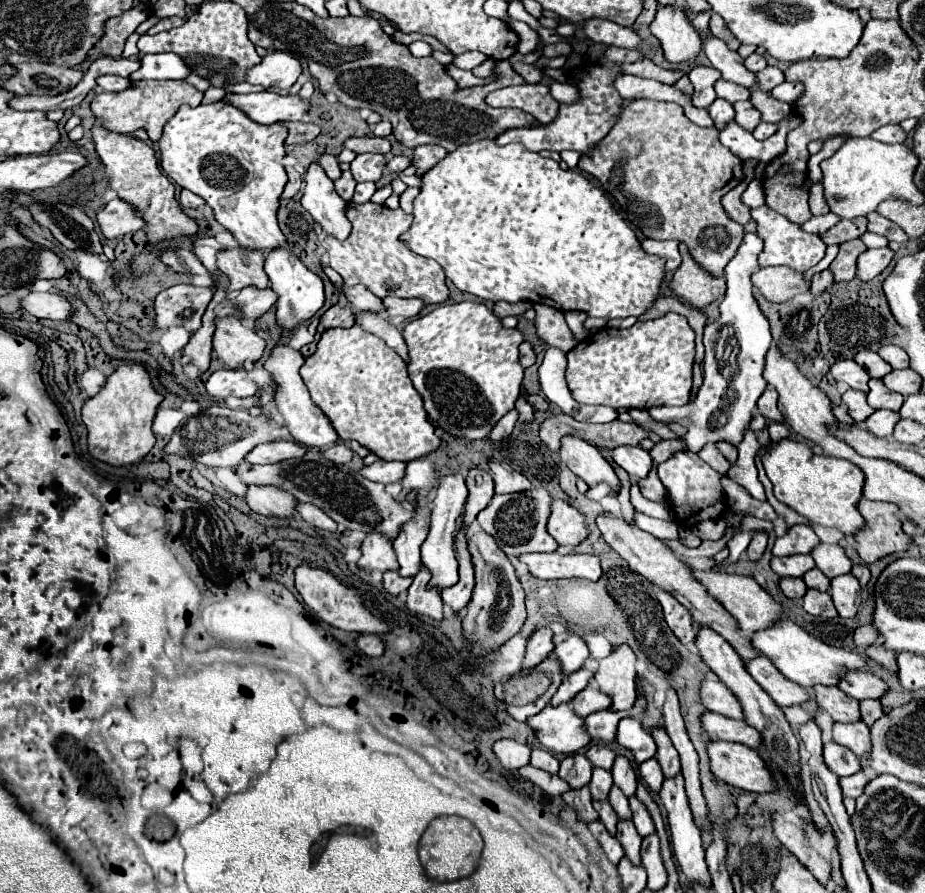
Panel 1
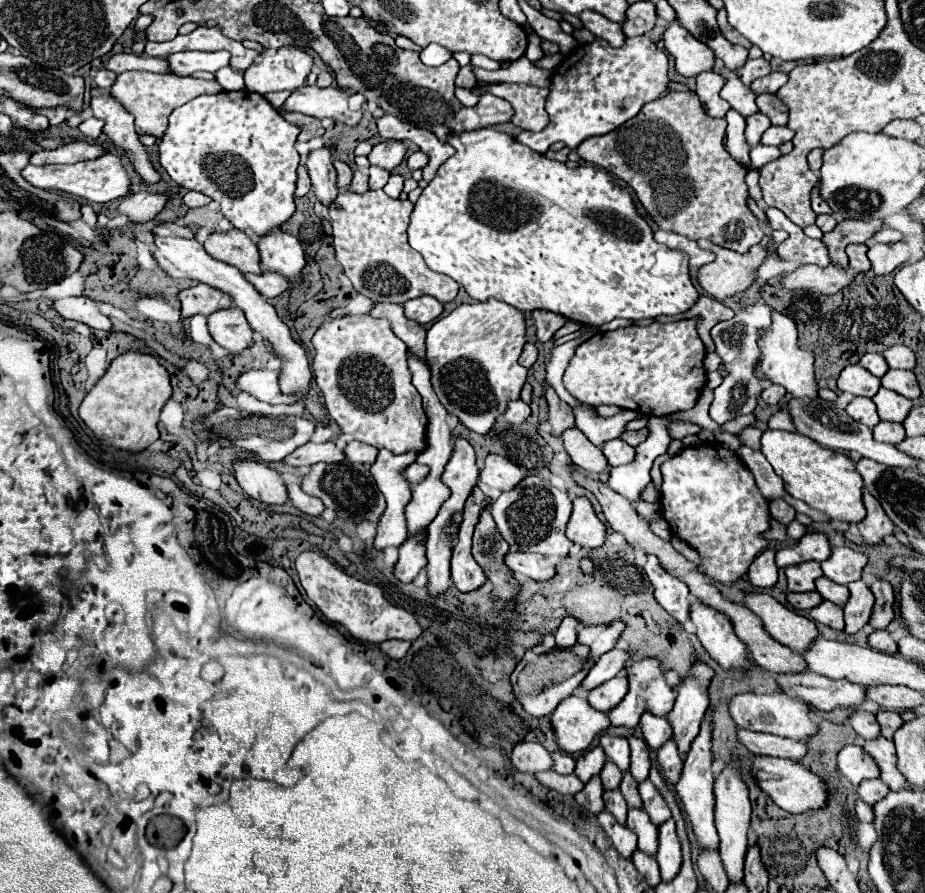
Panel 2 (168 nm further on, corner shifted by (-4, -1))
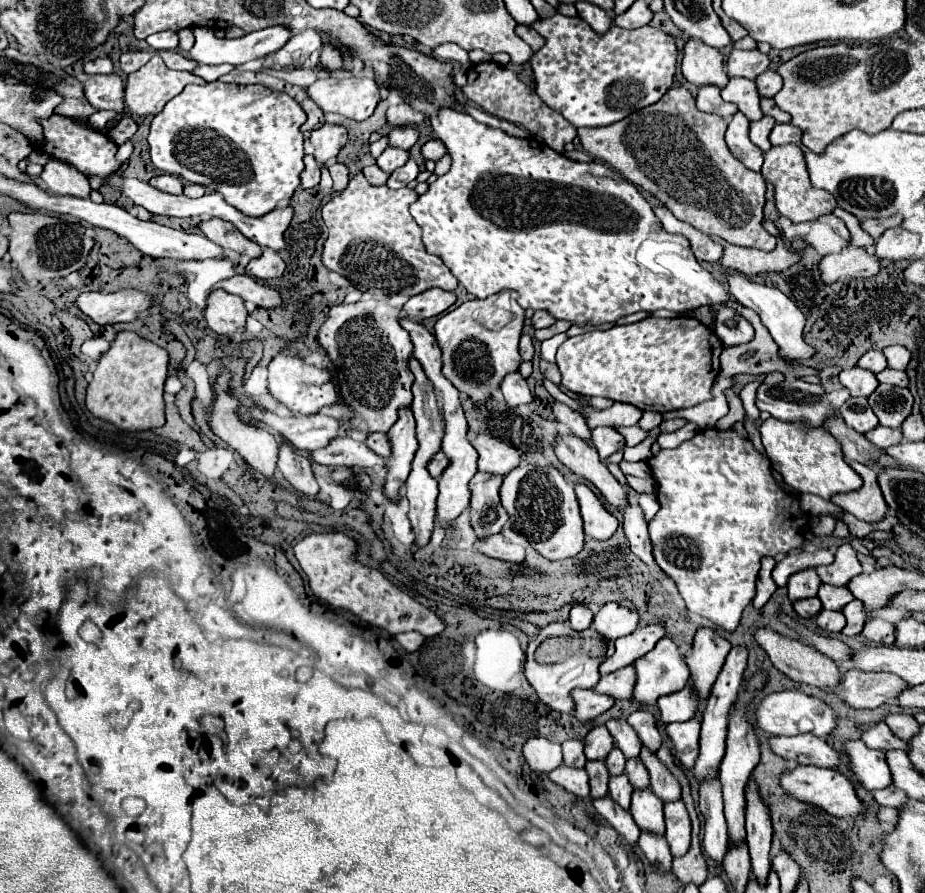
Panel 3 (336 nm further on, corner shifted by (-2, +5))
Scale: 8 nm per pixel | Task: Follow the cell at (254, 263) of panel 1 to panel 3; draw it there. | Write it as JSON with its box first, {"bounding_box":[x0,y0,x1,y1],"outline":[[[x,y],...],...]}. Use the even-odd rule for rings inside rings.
{"bounding_box":[198,218,262,258],"outline":[[[210,218],[208,222],[200,222],[198,226],[208,240],[222,246],[224,250],[232,250],[232,252],[238,252],[248,258],[258,258],[262,254],[262,248],[258,244],[248,240],[242,232],[238,232],[238,228],[234,228],[234,224],[230,224],[226,220]]]}

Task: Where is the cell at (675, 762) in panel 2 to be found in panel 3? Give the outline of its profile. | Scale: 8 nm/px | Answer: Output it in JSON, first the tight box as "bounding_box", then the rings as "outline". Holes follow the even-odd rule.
{"bounding_box":[666,718,700,770],"outline":[[[694,718],[688,722],[674,722],[666,726],[666,736],[672,742],[674,756],[678,758],[684,770],[690,770],[698,756],[698,732],[700,732],[700,722]]]}

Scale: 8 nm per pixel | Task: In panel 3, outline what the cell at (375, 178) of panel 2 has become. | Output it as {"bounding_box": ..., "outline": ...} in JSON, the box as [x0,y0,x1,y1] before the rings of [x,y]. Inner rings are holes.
{"bounding_box":[376,148,408,174],"outline":[[[386,148],[378,158],[376,164],[386,172],[392,174],[396,168],[404,166],[408,162],[408,150],[400,150],[400,148]]]}

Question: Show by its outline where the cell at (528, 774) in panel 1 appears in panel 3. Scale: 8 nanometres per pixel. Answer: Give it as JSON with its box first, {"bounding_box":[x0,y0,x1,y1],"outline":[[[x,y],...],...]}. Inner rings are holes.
{"bounding_box":[546,766,590,796],"outline":[[[558,766],[556,770],[546,774],[554,784],[566,788],[568,792],[576,794],[576,796],[588,796],[590,788],[588,788],[588,774],[584,768],[570,768],[570,766]]]}

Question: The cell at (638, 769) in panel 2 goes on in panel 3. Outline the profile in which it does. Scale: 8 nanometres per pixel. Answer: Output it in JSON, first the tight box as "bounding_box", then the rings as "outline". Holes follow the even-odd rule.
{"bounding_box":[628,710,662,752],"outline":[[[636,710],[628,716],[628,724],[638,734],[644,748],[650,748],[650,752],[656,752],[662,744],[662,730],[656,722],[656,718],[648,710]]]}

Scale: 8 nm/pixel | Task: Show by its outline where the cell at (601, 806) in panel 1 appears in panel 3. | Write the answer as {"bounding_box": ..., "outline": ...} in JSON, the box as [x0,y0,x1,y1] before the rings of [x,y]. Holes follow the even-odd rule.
{"bounding_box":[608,774,632,810],"outline":[[[622,774],[622,776],[612,776],[610,778],[610,788],[608,788],[608,794],[612,796],[612,800],[616,800],[618,806],[622,806],[624,810],[628,810],[630,806],[630,794],[632,794],[632,786],[628,782],[628,778]]]}

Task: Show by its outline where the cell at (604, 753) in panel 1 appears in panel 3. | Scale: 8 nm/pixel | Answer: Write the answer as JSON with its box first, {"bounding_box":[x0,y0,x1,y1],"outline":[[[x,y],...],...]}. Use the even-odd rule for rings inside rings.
{"bounding_box":[606,720,642,758],"outline":[[[610,720],[606,722],[606,728],[612,734],[616,748],[620,748],[626,758],[634,758],[640,754],[642,744],[626,720]]]}

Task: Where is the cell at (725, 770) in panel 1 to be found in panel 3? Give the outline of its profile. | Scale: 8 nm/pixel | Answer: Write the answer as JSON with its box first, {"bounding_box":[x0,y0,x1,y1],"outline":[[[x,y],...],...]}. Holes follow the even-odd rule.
{"bounding_box":[780,766,864,816],"outline":[[[794,766],[788,768],[780,774],[780,786],[786,794],[790,794],[796,800],[802,800],[806,804],[814,804],[822,810],[826,810],[832,816],[854,816],[854,814],[862,814],[864,812],[864,804],[858,800],[850,780],[846,776],[842,776],[840,772],[832,770],[832,768],[818,768],[818,766]]]}

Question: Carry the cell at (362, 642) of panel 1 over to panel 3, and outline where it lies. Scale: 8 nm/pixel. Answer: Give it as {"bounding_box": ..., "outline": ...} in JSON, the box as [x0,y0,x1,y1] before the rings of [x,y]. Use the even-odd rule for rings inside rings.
{"bounding_box":[394,632,424,652],"outline":[[[418,632],[398,634],[398,636],[394,636],[394,638],[396,638],[396,642],[398,642],[406,652],[416,652],[416,650],[422,646],[422,642],[424,642],[424,636],[420,636]]]}

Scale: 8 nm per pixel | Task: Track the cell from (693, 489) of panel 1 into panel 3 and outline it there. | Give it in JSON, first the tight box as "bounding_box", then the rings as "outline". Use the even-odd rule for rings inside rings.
{"bounding_box":[648,428,808,632],"outline":[[[706,428],[706,430],[700,430],[692,440],[688,440],[686,444],[674,448],[674,450],[660,450],[658,456],[652,456],[648,460],[648,466],[652,468],[652,474],[654,474],[654,480],[658,484],[658,502],[660,502],[660,510],[658,514],[652,518],[652,522],[648,524],[648,530],[650,530],[650,538],[652,538],[652,546],[654,546],[654,560],[656,564],[676,582],[688,610],[700,614],[704,620],[708,620],[712,626],[720,626],[722,630],[726,632],[734,632],[738,622],[740,622],[740,614],[744,610],[746,604],[752,602],[754,598],[754,582],[756,582],[756,576],[758,576],[758,570],[760,570],[760,558],[762,556],[776,556],[776,554],[786,554],[790,552],[792,548],[800,546],[802,544],[802,534],[800,530],[806,528],[808,524],[808,516],[800,510],[798,506],[798,498],[794,496],[788,496],[786,492],[782,492],[772,474],[770,474],[770,462],[758,454],[752,446],[750,440],[746,438],[740,438],[734,430],[716,430],[716,428]]]}

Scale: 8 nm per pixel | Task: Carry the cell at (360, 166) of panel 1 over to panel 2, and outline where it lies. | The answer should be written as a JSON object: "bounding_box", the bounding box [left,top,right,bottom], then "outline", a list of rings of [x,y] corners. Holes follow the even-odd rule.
{"bounding_box":[368,140,408,170],"outline":[[[384,140],[372,148],[368,158],[370,158],[370,164],[374,166],[384,166],[386,170],[394,170],[404,160],[406,150],[408,148],[398,140]]]}

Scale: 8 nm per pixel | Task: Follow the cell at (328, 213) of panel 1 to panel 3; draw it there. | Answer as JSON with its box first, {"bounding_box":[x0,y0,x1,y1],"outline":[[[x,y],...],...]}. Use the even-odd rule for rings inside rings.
{"bounding_box":[310,124,348,164],"outline":[[[324,124],[322,128],[314,130],[310,134],[310,142],[314,146],[314,158],[318,160],[318,164],[324,164],[336,158],[336,154],[346,144],[346,140],[348,140],[346,128],[336,124]]]}

